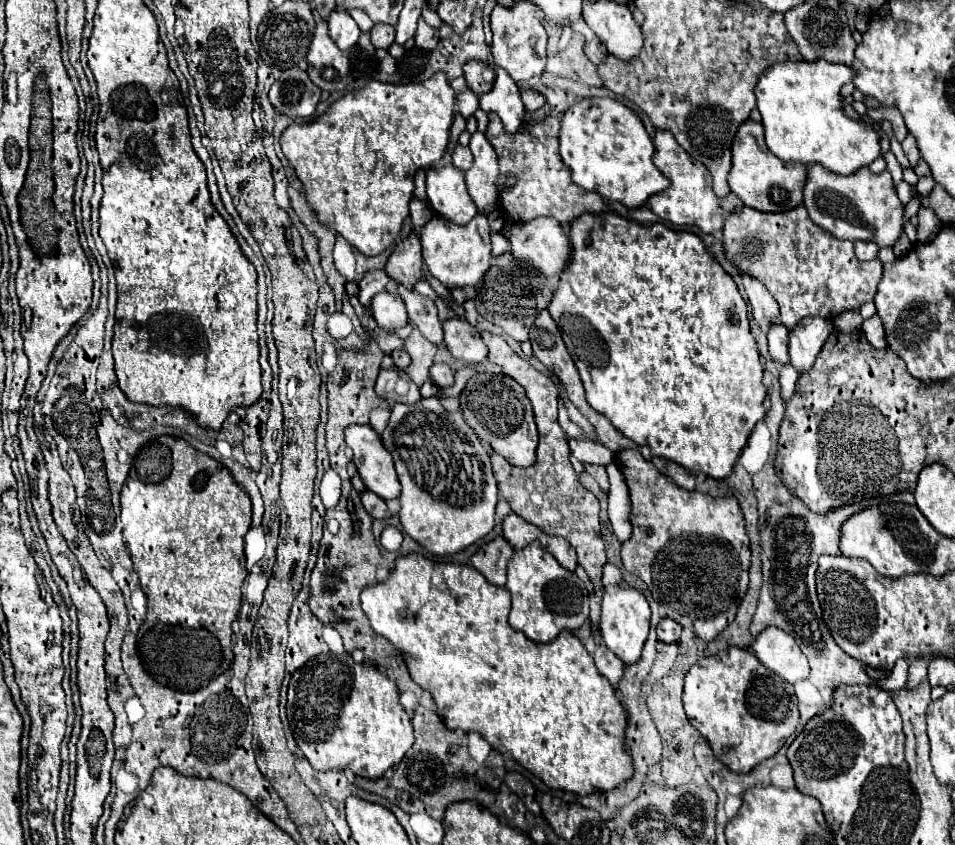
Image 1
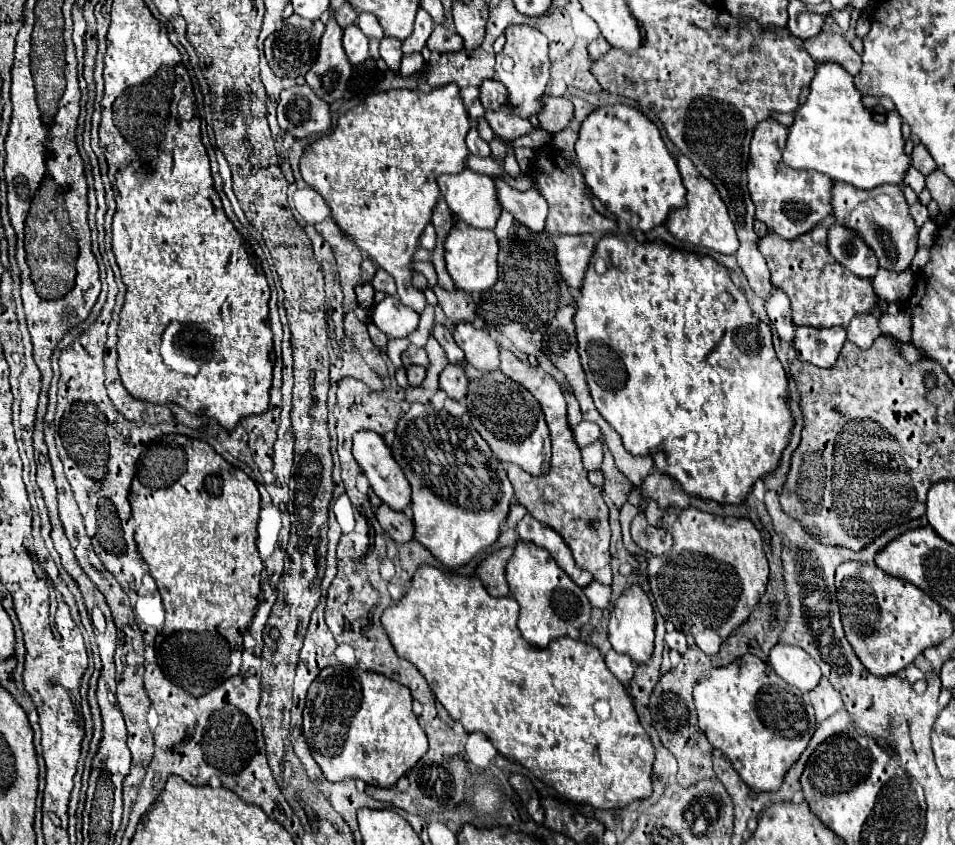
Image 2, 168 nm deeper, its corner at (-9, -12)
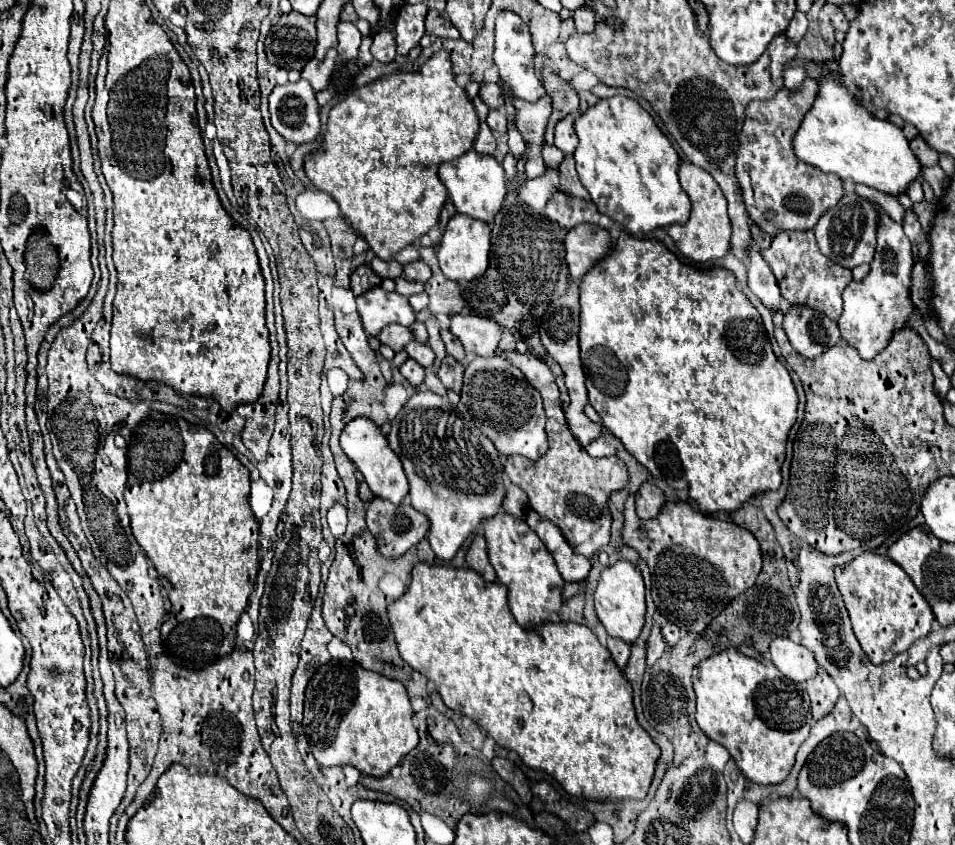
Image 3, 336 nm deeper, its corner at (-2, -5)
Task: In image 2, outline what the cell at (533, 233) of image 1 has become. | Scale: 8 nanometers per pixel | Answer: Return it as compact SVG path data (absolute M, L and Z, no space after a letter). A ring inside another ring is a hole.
M557 236L553 238L553 246L563 280L571 290L579 290L589 266L589 258L595 248L595 236Z

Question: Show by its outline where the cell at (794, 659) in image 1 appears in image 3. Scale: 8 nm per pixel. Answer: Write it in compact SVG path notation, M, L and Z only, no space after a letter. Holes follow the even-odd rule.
M776 637L770 643L770 655L772 663L792 681L808 681L816 677L818 663L814 661L814 655L788 637Z

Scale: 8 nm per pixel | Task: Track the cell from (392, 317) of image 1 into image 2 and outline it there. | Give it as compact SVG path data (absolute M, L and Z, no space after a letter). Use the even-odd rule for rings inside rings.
M387 296L373 308L373 324L389 338L401 338L417 330L419 314L403 306L397 296Z

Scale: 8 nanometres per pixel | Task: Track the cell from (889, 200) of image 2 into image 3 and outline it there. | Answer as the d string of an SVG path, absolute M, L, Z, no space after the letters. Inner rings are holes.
M882 213L878 227L878 247L874 261L870 265L870 273L862 279L862 285L848 285L848 289L844 289L844 311L838 319L842 339L848 341L856 351L860 351L860 357L872 359L876 357L876 353L884 351L892 335L904 329L910 315L914 313L916 307L910 299L912 265L912 245L904 235L902 225L898 225L886 213Z

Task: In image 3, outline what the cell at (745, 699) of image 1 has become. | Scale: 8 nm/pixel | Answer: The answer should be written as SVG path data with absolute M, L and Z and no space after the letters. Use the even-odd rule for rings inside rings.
M740 645L716 653L696 667L694 693L700 729L730 751L750 781L776 785L788 777L796 751L812 727L810 697L800 683L784 677L768 655Z

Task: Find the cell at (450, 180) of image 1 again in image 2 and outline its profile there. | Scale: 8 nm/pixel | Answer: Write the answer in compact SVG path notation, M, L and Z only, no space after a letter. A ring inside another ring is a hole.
M463 170L459 174L443 174L437 180L439 188L441 188L441 196L445 198L449 210L455 214L457 220L469 224L471 228L495 228L495 222L501 214L501 206L497 202L497 190L493 184L493 178L471 172L471 170Z

